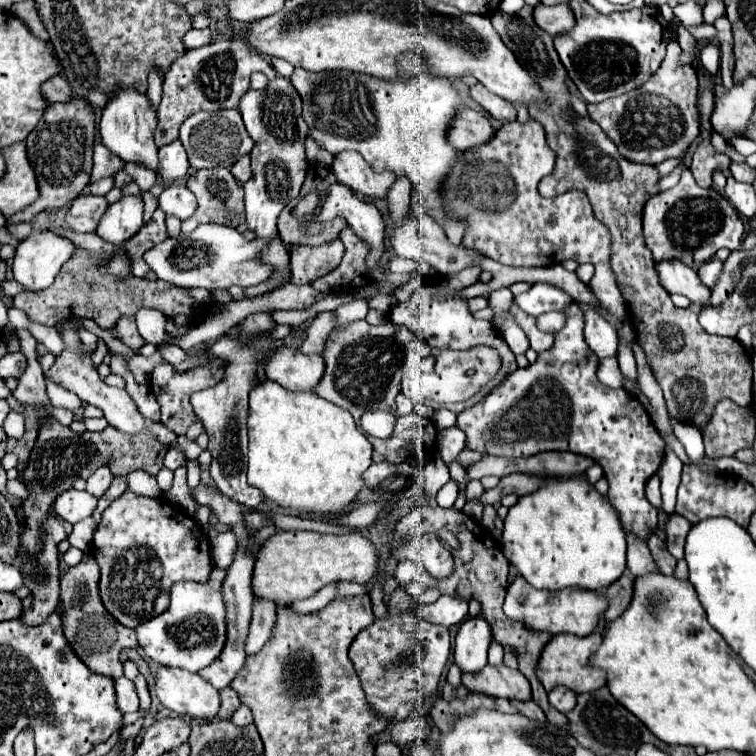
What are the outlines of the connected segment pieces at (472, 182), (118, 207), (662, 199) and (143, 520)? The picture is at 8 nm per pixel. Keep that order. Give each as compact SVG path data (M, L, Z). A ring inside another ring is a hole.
M528 119L526 123L512 121L504 123L496 135L480 147L474 147L460 155L458 163L454 165L450 177L444 183L444 205L448 211L456 215L456 219L466 221L466 235L464 245L472 249L480 249L490 259L496 259L504 265L524 265L524 267L542 267L542 265L556 265L566 259L576 259L578 263L592 263L595 273L589 286L600 299L600 303L618 319L624 321L624 299L616 285L616 277L610 267L610 233L602 221L596 219L592 205L584 191L566 191L554 199L546 199L538 193L538 183L542 177L554 171L556 153L548 147L544 137L544 127L536 119Z
M124 195L118 203L106 209L104 217L98 223L96 235L100 235L108 243L122 245L124 241L128 241L128 237L134 237L144 225L142 207L144 203L140 197Z
M686 169L676 187L648 199L644 207L644 239L654 255L654 261L678 257L684 265L698 269L718 249L738 249L742 243L744 225L736 207L716 189L696 185L690 169Z
M124 491L112 505L104 511L98 531L92 539L92 555L100 565L100 599L108 613L120 621L124 627L136 629L136 625L150 621L152 617L164 613L170 601L170 587L176 581L208 581L212 571L210 541L200 529L200 525L188 517L178 505L172 505L164 497L142 497L132 491Z

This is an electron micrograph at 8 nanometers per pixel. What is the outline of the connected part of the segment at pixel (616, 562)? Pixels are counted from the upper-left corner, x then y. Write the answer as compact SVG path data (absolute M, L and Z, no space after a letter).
M548 477L544 489L522 495L504 519L502 551L536 589L606 589L626 569L626 531L620 515L586 477Z

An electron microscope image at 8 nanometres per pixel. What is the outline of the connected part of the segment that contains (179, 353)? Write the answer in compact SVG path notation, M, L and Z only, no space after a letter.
M164 345L164 347L160 347L160 355L162 355L168 363L172 363L172 365L178 365L180 361L184 361L184 359L188 357L188 353L182 351L182 349L176 347L176 345Z

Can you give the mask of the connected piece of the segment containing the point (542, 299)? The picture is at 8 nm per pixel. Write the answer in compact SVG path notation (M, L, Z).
M536 283L532 285L530 291L520 293L514 297L514 303L526 311L528 315L542 315L548 311L564 311L564 307L570 303L570 295L564 293L562 289L546 283Z

